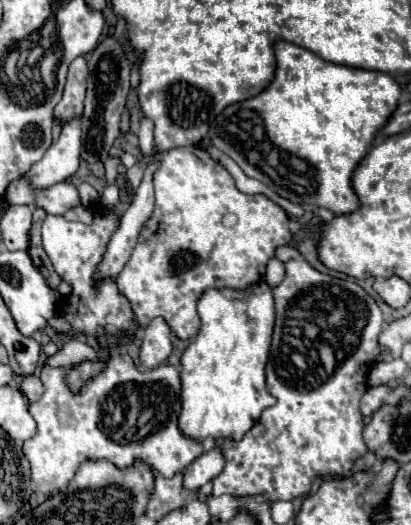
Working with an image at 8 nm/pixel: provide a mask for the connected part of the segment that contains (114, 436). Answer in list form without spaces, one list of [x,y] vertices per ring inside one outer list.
[[[114,353],[108,361],[106,371],[96,375],[80,395],[72,395],[70,389],[64,383],[64,375],[68,373],[68,367],[52,369],[44,367],[40,373],[44,393],[42,397],[30,405],[30,413],[38,423],[38,431],[34,437],[24,441],[24,455],[30,461],[32,469],[32,481],[44,495],[60,493],[68,487],[68,483],[74,479],[76,471],[84,461],[108,461],[116,465],[118,469],[132,469],[138,461],[144,459],[144,463],[154,465],[162,475],[174,475],[176,471],[184,471],[192,459],[196,459],[202,453],[202,443],[184,435],[178,427],[178,417],[182,411],[182,397],[180,397],[180,371],[170,365],[162,363],[156,369],[140,369],[132,363],[130,355]]]

